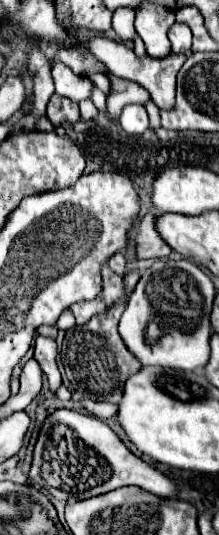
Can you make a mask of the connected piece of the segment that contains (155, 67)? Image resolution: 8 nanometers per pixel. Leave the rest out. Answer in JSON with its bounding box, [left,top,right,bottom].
[79,35,187,109]

